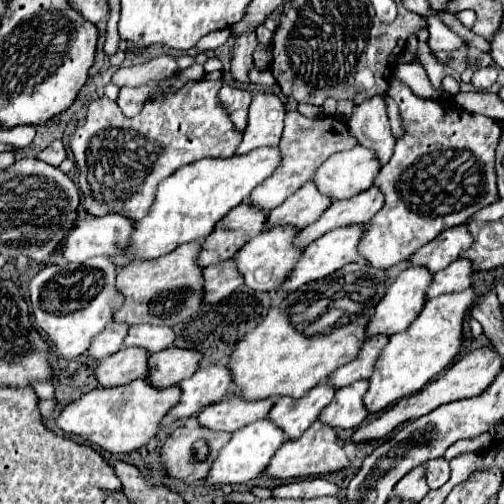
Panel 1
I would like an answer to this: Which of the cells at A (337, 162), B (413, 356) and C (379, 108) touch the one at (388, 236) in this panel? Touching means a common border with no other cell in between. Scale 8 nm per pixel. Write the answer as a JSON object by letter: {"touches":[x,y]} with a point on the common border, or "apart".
{"A":{"touches":[377,175]},"B":"apart","C":{"touches":[392,154]}}

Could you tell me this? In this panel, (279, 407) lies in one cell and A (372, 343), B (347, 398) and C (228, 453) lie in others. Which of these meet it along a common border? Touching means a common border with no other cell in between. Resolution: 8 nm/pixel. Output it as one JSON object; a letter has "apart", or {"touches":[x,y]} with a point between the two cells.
{"A":{"touches":[330,385]},"B":{"touches":[326,405]},"C":{"touches":[277,427]}}

